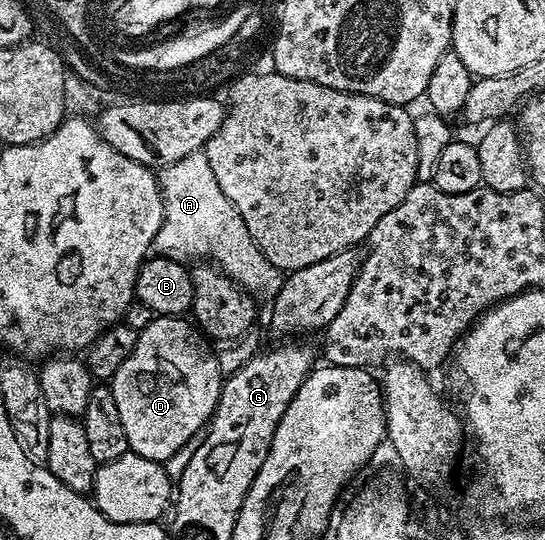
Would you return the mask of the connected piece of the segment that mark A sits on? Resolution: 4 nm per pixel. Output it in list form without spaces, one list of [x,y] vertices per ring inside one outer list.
[[[197,152],[178,160],[174,164],[163,167],[159,171],[158,181],[160,184],[160,194],[164,197],[164,219],[158,228],[158,236],[154,236],[152,241],[152,250],[161,258],[169,258],[175,262],[185,264],[196,264],[201,260],[207,260],[215,264],[231,282],[236,283],[241,290],[253,295],[268,294],[275,295],[280,289],[282,281],[282,272],[254,244],[254,236],[242,224],[242,216],[238,216],[238,208],[226,200],[226,192],[218,188],[218,180],[214,180],[214,172],[206,160],[203,152]]]

